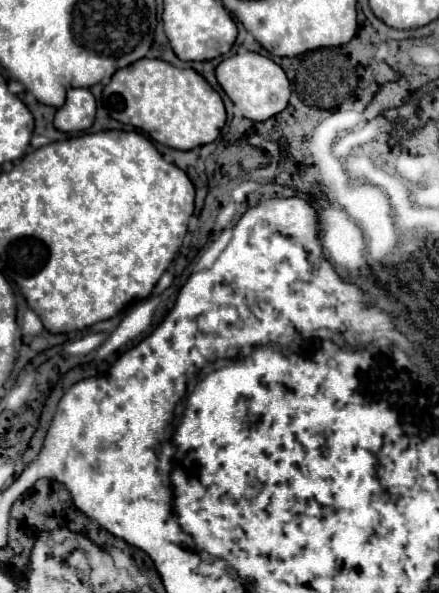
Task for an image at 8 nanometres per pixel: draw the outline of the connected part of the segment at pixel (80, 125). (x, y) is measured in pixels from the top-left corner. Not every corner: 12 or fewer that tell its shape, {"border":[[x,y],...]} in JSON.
{"border":[[71,90],[55,114],[55,128],[81,132],[93,125],[95,98]]}

